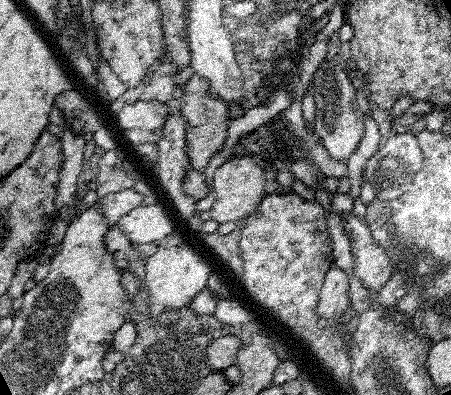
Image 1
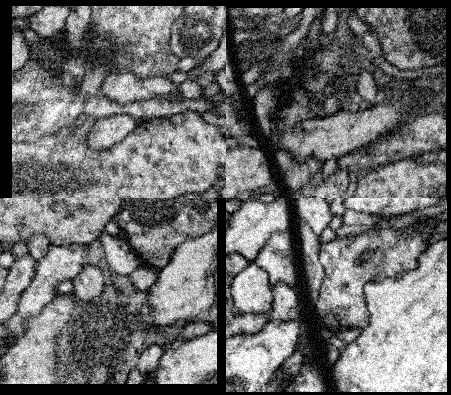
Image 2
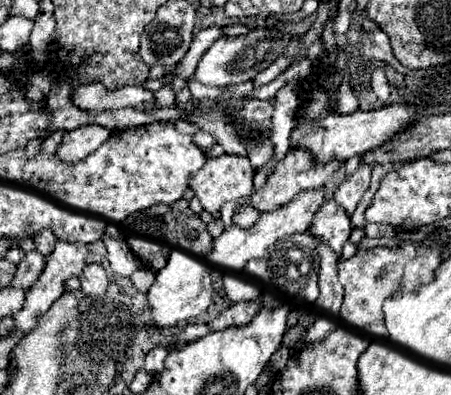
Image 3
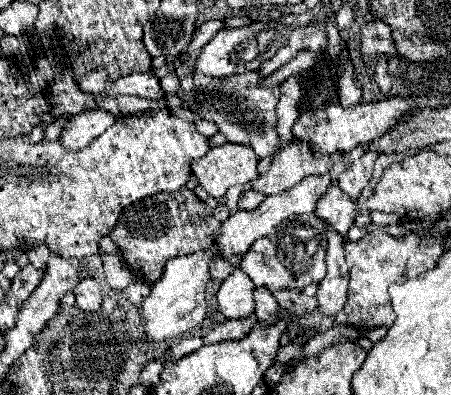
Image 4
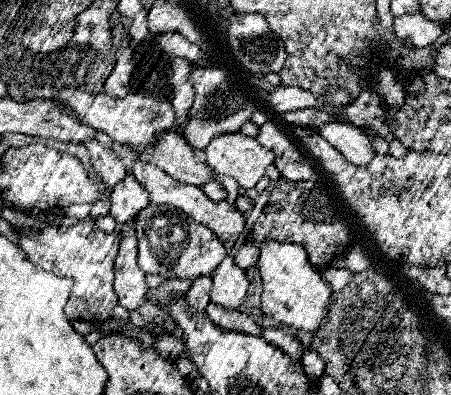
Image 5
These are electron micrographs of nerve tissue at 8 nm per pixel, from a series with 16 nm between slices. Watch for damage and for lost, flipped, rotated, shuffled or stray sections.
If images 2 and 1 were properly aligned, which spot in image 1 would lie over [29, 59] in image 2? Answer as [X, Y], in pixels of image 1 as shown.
[433, 344]

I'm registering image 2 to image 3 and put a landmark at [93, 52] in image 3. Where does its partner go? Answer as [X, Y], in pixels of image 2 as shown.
[126, 42]

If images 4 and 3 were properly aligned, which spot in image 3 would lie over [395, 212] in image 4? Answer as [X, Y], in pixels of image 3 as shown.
[391, 223]

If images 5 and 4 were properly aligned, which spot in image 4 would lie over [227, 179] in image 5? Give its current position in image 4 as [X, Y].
[236, 188]

